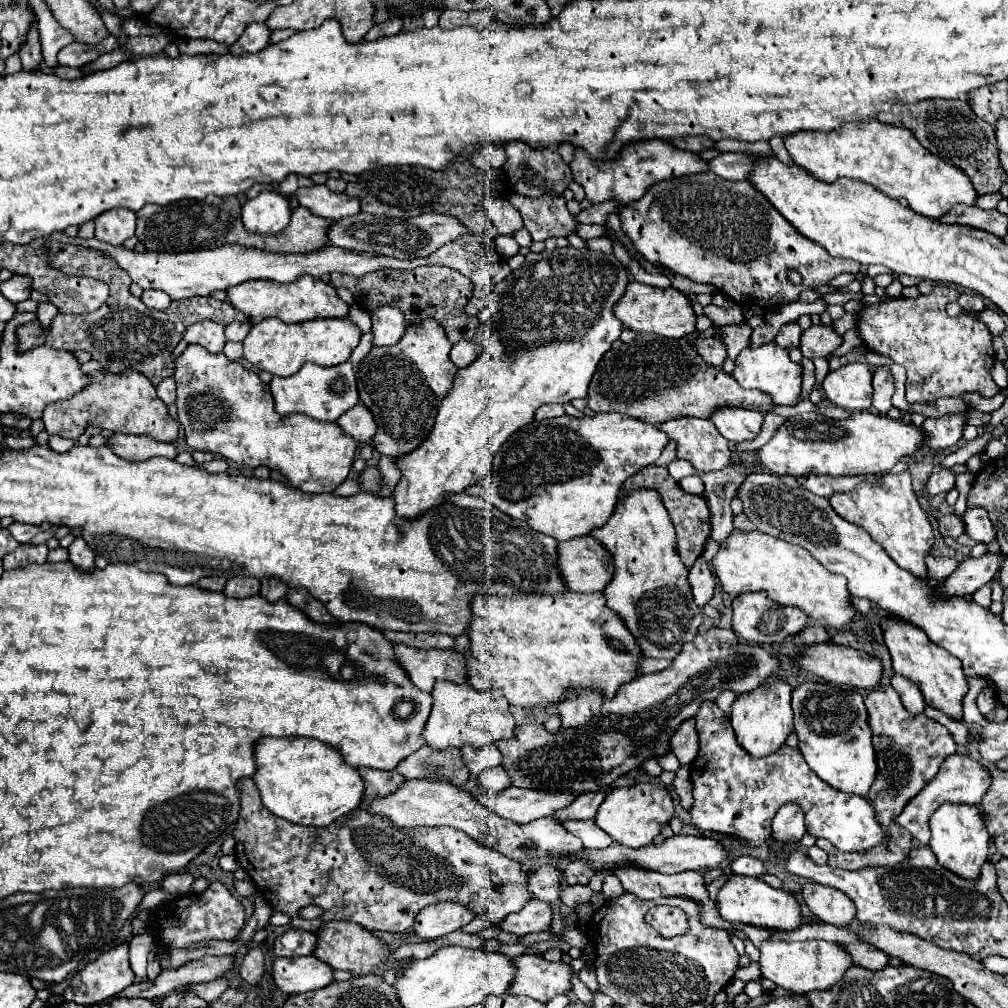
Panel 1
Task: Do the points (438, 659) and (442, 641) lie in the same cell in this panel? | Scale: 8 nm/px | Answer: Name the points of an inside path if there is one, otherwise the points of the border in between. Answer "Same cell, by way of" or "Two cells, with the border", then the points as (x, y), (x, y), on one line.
Two cells, with the border (393, 643), (402, 643), (408, 646), (423, 649), (439, 648), (440, 650), (445, 650), (454, 648)

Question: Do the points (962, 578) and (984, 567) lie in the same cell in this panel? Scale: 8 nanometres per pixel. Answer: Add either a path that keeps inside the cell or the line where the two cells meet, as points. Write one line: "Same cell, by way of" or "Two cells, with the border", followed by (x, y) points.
Same cell, by way of (962, 576)

